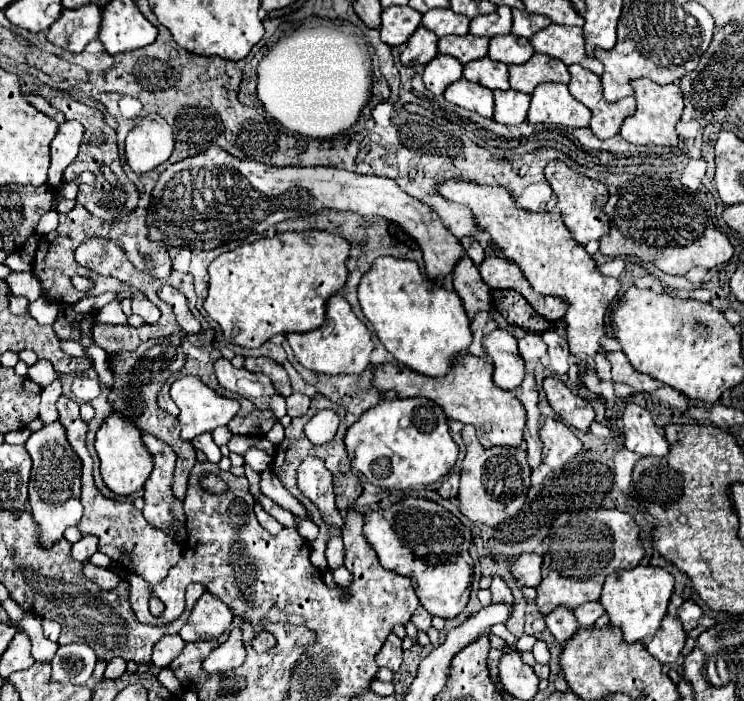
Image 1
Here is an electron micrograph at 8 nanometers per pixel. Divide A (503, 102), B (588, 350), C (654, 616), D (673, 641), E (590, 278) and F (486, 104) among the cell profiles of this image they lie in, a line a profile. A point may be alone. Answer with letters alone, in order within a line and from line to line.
A
B E
C
D
F

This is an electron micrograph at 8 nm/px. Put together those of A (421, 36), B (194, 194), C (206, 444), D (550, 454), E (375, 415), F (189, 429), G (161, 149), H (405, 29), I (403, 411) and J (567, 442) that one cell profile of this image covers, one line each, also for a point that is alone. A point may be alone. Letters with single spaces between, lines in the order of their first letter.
A
B
C
D J
E I
F
G
H

